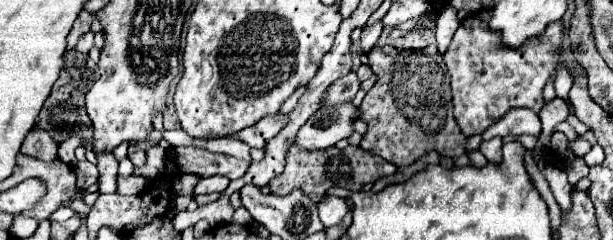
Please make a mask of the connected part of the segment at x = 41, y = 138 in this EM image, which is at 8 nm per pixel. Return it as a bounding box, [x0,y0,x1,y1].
[20,126,58,162]

